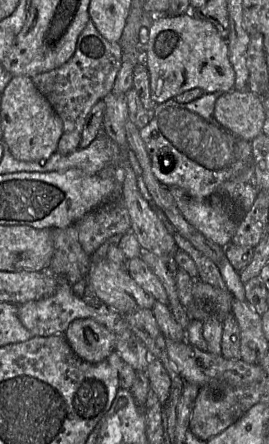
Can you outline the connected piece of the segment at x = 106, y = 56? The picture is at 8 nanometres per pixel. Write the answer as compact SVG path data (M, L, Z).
M89 20L77 39L70 60L56 69L32 77L36 88L48 100L63 124L57 153L68 154L78 149L86 117L93 105L112 91L121 63L120 43L109 42Z

